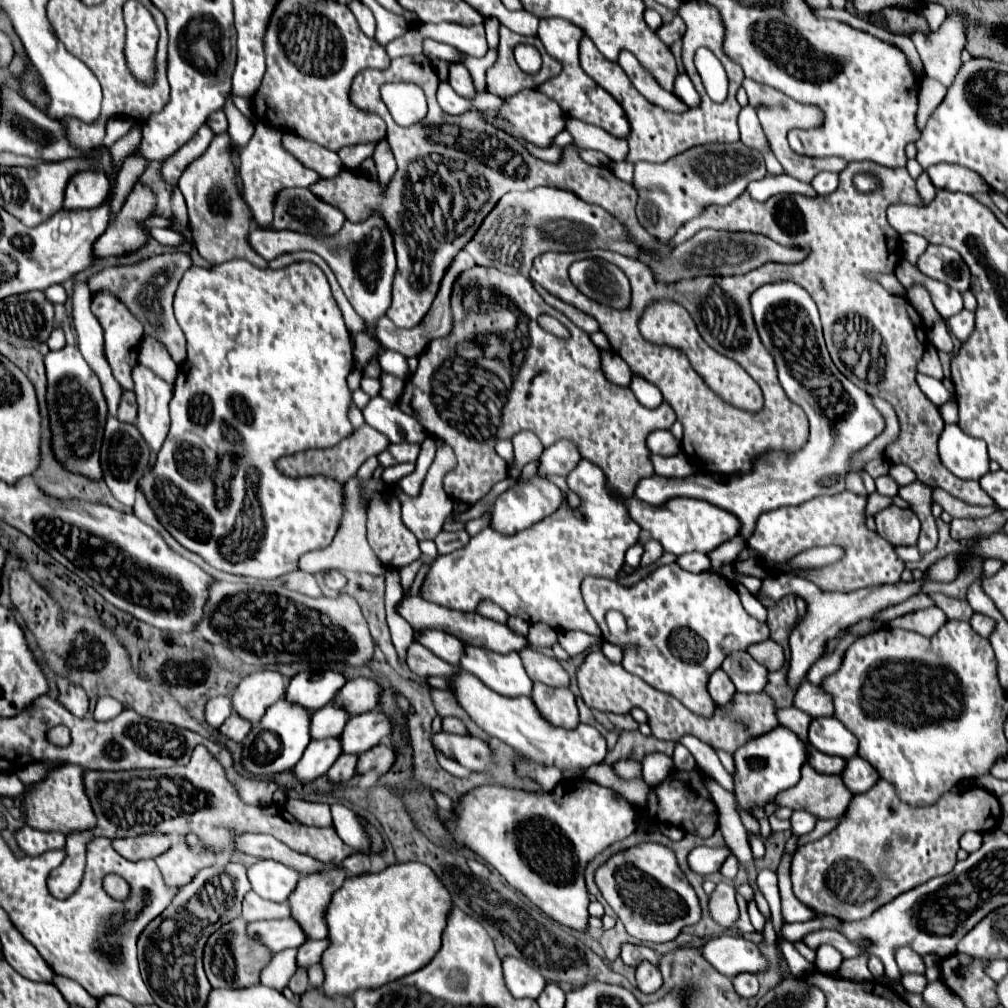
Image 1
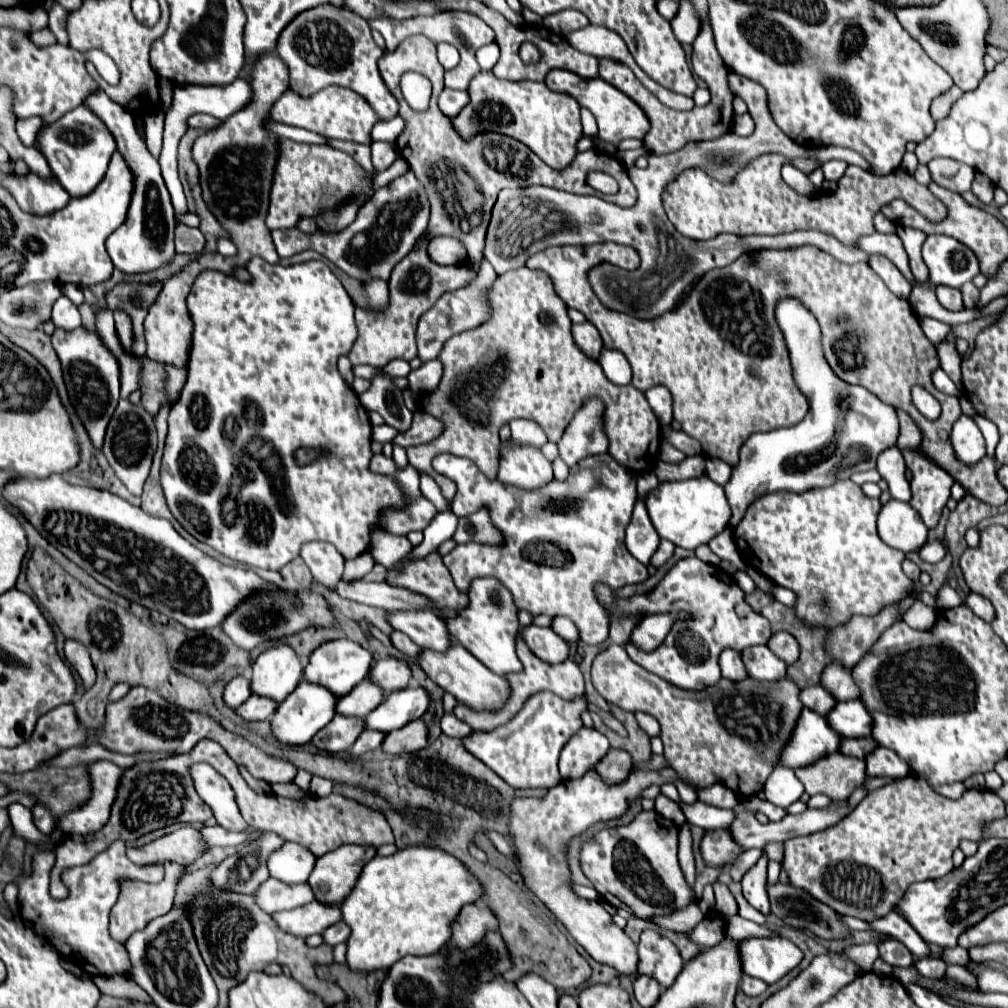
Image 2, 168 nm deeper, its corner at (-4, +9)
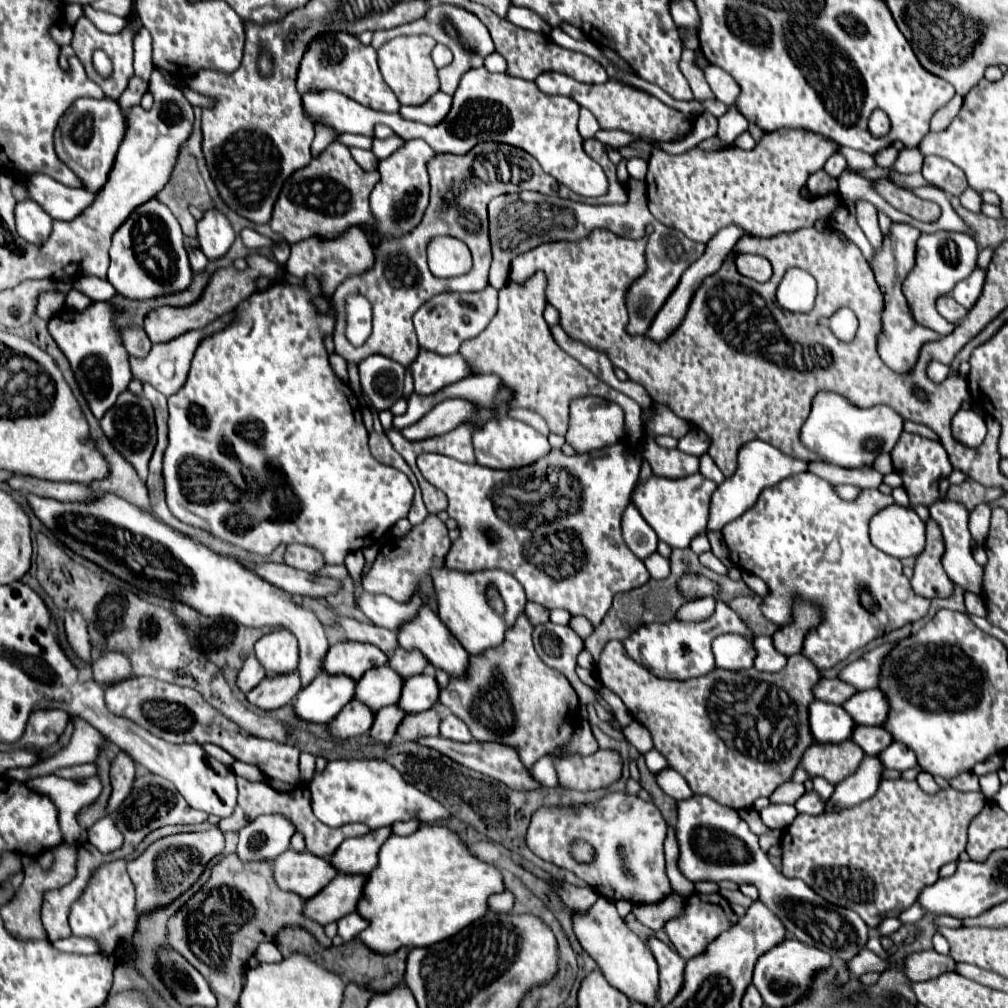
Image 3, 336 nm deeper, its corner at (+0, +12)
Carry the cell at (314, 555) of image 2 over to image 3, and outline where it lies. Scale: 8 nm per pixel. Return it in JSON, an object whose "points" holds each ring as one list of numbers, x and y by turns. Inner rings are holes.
{"points":[[287,546,285,550,285,556,283,556,283,562,295,570,303,570,303,572,309,572,309,574,315,574,317,570,321,570,325,564,321,562,323,556,315,554,313,548,305,548,305,546]]}

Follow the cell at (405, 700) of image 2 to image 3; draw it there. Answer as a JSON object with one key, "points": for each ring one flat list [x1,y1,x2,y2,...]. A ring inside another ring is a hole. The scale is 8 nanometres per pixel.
{"points":[[419,674,405,680,399,706,407,712,423,712,431,708,439,698,439,684,433,674]]}

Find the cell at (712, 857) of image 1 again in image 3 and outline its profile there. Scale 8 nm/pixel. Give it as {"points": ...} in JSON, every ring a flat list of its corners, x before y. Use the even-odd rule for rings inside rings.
{"points":[[865,756,859,764,859,770,855,770,855,774,847,776,841,784,835,786,833,796,827,800,827,812,843,806,849,808,871,798,883,778,883,770,885,766,877,756]]}

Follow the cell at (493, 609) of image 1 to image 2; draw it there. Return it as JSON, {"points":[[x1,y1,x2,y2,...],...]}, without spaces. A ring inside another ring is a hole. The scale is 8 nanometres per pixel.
{"points":[[433,551,427,559,407,563,401,573,397,573,401,563,397,563,387,573,387,583,395,587,405,587,415,593,427,595,437,607,451,609,459,613,463,607,469,605,467,593,461,593,455,583,451,581,451,575,447,567,441,561,441,555]]}

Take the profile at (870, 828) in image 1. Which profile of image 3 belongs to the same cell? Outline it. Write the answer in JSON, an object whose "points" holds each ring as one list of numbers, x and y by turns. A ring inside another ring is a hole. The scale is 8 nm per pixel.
{"points":[[881,780,877,794,857,806,821,816,799,814,781,838,783,876,799,878,827,902,855,910,865,924,875,930,885,918,899,916,907,910,923,886,937,882,941,866,959,858,967,844,969,822,983,806,985,796,981,792,957,792,947,788,937,794,925,794,915,780]]}

